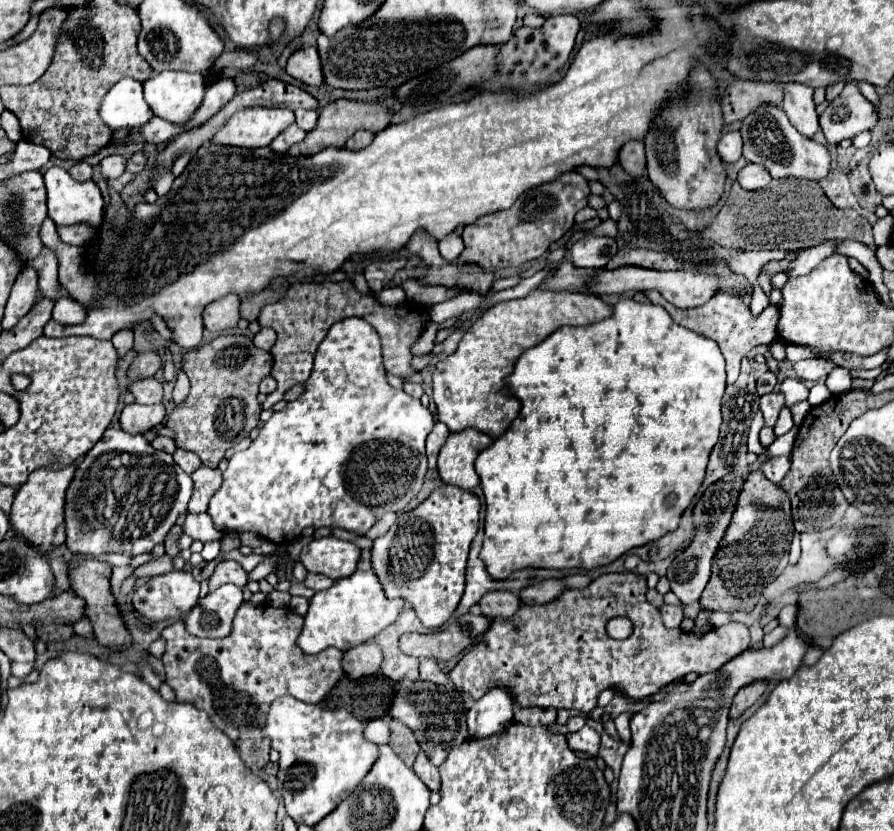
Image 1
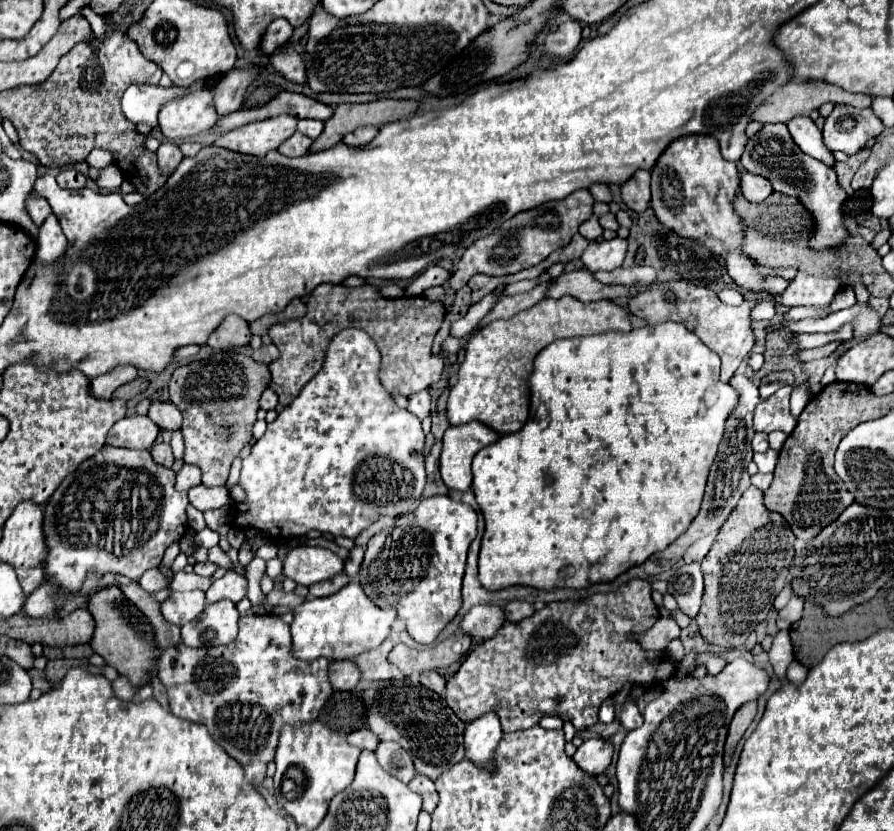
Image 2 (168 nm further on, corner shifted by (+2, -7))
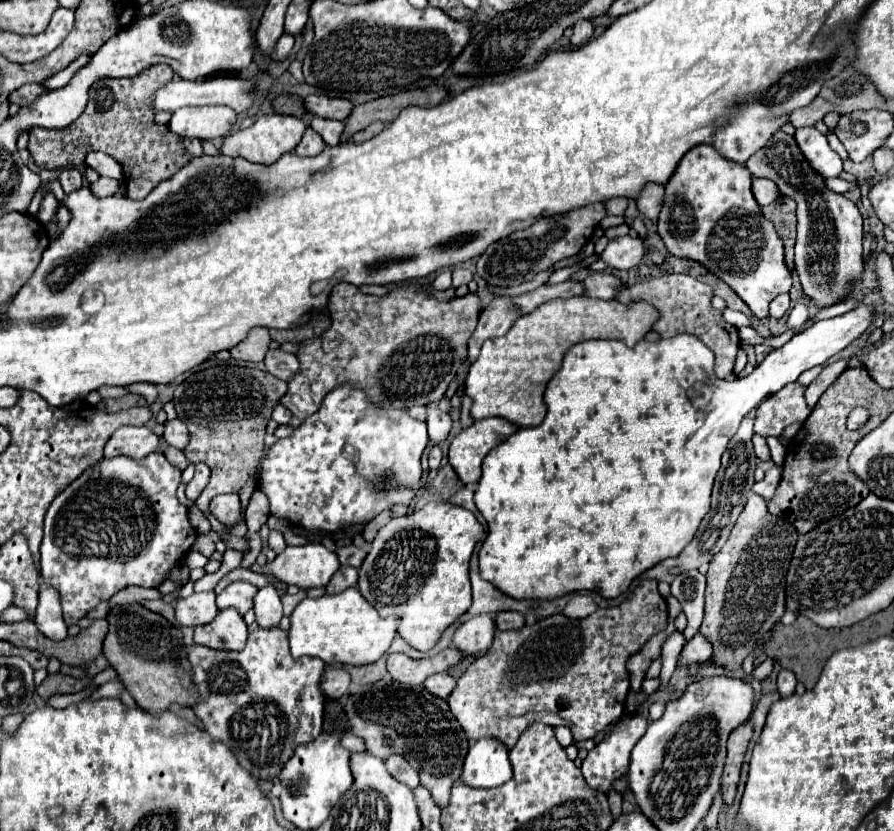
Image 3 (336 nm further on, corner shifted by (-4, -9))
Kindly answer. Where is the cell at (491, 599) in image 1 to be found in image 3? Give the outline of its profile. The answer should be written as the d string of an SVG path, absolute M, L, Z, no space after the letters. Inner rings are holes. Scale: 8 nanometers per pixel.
M476 615L474 619L462 623L454 637L452 645L462 653L462 655L476 655L484 653L490 649L492 639L494 639L494 619L490 615Z

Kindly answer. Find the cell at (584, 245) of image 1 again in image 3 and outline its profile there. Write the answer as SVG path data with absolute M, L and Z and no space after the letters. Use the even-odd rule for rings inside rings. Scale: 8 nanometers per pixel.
M616 237L608 243L606 251L600 255L600 259L604 263L608 263L608 267L612 269L632 269L636 267L642 257L646 253L646 247L644 247L644 241L640 237Z

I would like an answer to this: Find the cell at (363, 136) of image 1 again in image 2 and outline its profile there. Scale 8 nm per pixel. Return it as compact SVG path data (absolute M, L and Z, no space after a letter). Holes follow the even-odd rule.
M362 127L362 129L356 129L350 135L346 135L344 143L348 147L364 147L364 145L368 145L376 137L376 133L378 133L376 127Z

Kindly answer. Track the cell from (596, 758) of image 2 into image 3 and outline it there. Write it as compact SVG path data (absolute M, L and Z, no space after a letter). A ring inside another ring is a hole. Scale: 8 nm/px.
M638 713L624 715L610 727L610 731L604 735L604 739L582 761L582 775L592 789L596 789L600 793L608 793L612 789L612 783L628 773L630 751L640 741L640 737L646 733L646 729L648 729L648 719Z

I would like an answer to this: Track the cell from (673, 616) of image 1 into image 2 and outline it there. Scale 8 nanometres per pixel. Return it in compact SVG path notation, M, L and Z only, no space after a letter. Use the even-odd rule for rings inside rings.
M660 617L650 631L646 631L642 637L638 637L640 645L644 649L656 649L664 651L672 639L680 637L680 627L672 617Z

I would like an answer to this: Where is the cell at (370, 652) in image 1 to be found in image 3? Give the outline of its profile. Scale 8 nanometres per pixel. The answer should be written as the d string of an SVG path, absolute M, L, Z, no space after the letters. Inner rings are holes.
M326 665L320 685L322 685L322 691L328 699L340 699L342 695L348 693L350 675L344 669L334 669L334 667Z

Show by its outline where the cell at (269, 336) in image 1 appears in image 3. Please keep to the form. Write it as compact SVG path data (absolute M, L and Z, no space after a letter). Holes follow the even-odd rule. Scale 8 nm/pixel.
M282 349L268 351L268 355L264 359L264 365L266 365L268 373L272 373L278 379L284 379L284 381L290 381L292 375L296 375L296 371L300 367L298 357L294 353L286 353Z

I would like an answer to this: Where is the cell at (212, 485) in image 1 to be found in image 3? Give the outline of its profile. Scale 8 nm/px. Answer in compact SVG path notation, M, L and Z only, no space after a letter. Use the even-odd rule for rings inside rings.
M236 493L234 495L216 495L210 501L210 511L226 527L232 527L242 521L242 503Z

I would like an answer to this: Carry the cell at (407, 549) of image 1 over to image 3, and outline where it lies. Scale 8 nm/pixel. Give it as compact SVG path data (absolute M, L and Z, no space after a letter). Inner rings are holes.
M428 503L420 511L392 519L386 527L378 531L378 535L372 541L372 549L360 567L358 589L382 617L396 615L400 619L398 633L410 647L418 651L430 651L438 643L446 627L452 625L470 607L472 597L470 597L468 563L474 545L482 537L484 527L476 521L476 517L468 509L452 503Z

